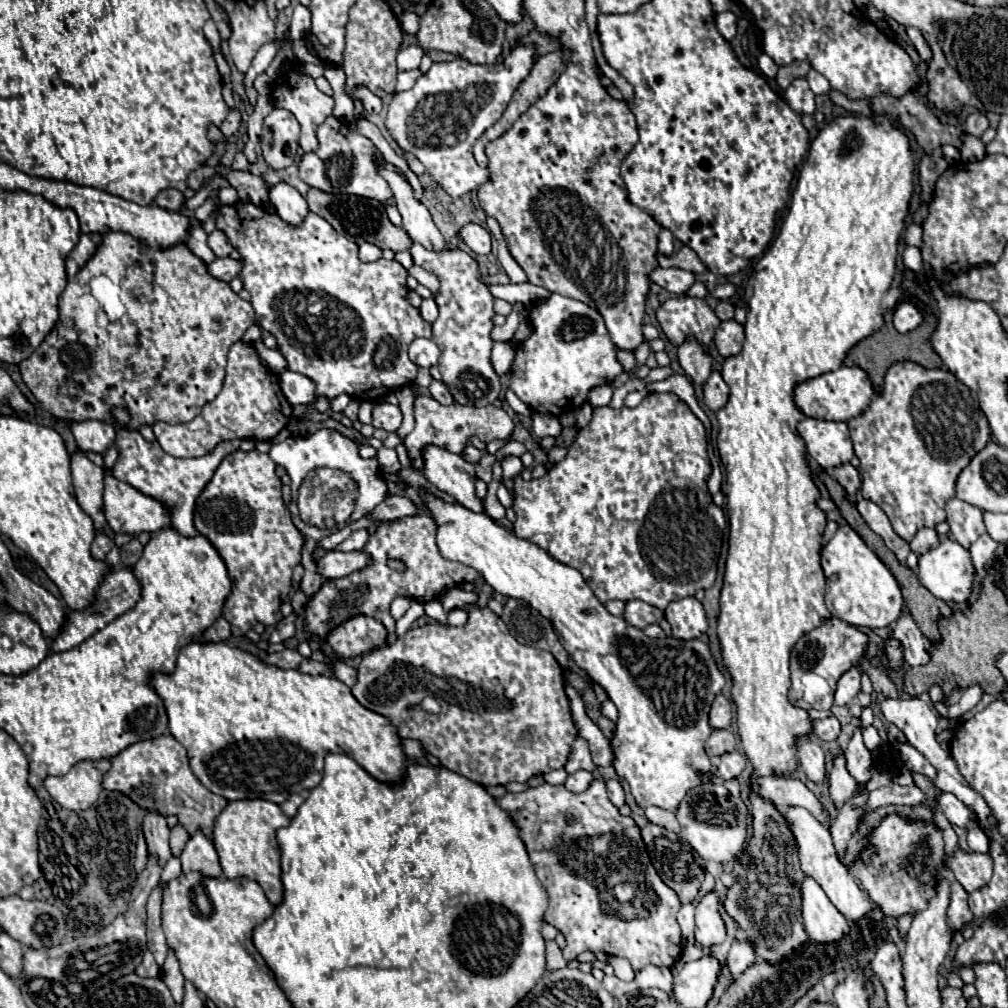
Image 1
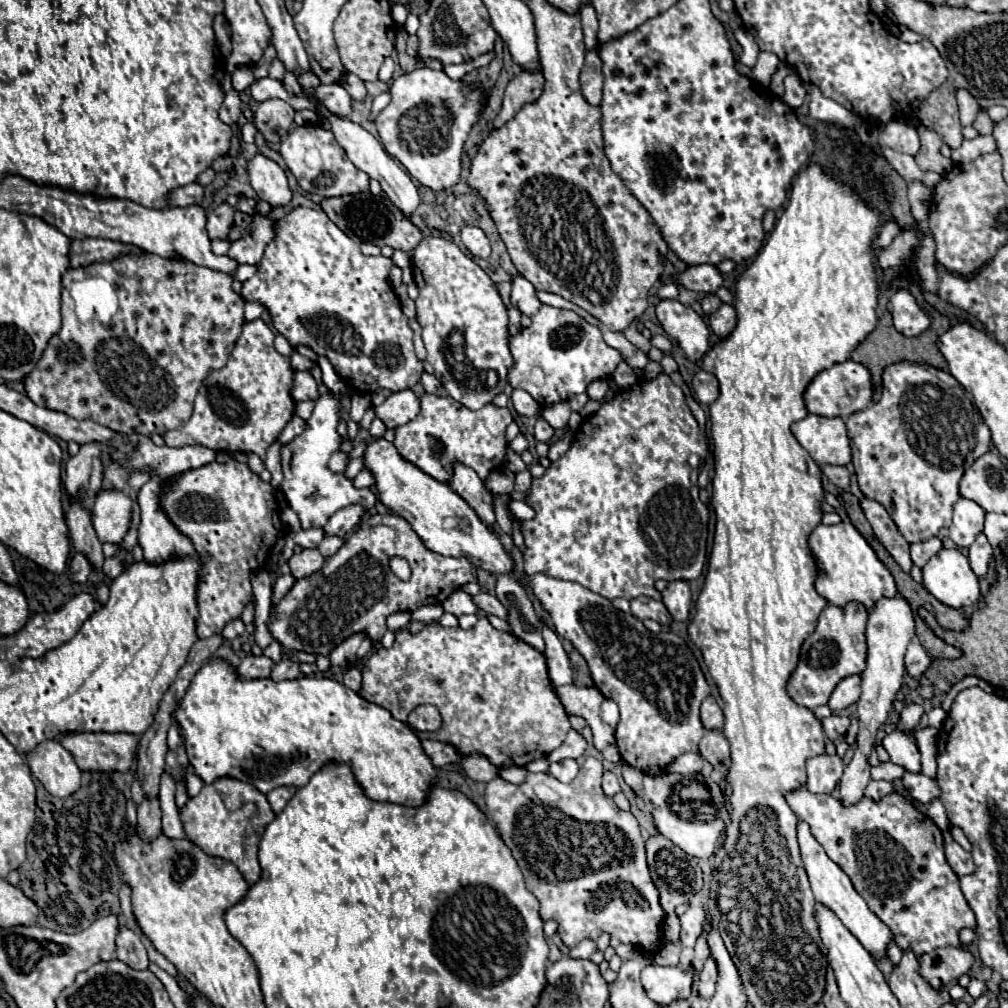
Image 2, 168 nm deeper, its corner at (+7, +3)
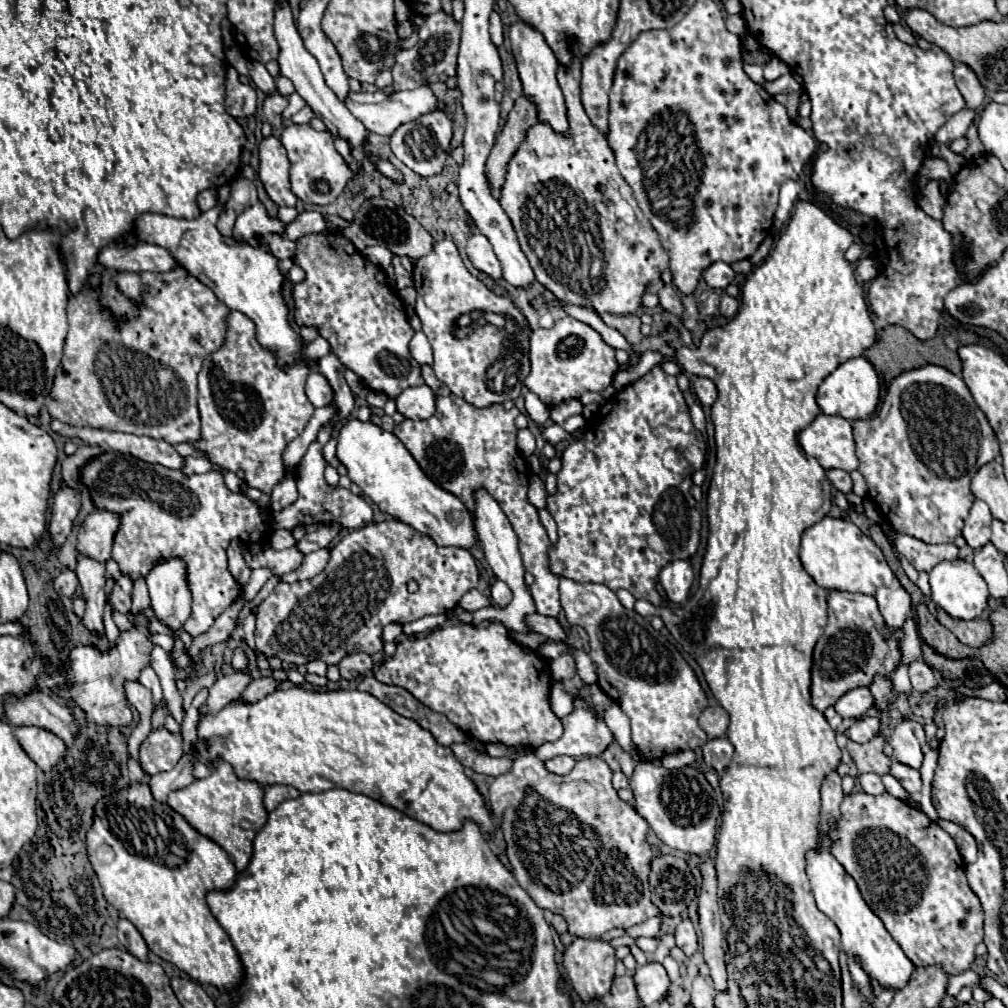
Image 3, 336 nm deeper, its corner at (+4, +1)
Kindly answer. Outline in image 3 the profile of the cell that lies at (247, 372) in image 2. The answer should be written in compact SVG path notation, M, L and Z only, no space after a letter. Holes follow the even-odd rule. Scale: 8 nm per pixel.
M230 312L226 318L226 338L224 344L206 356L204 366L198 374L198 406L202 416L202 440L194 442L196 448L210 454L214 464L220 464L232 472L244 470L244 482L250 488L256 488L264 494L270 494L274 486L286 476L286 468L282 462L284 448L302 434L308 420L314 414L314 406L304 394L304 384L308 376L308 368L298 364L288 370L280 370L276 366L276 358L266 352L256 336L254 336L254 322L244 316L242 312Z

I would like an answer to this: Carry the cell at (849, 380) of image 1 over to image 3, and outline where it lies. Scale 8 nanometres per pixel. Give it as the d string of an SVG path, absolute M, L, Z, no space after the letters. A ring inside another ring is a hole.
M850 358L844 364L840 364L818 388L816 402L824 414L838 414L846 420L860 420L868 418L880 400L880 378L874 370L874 366L864 358Z

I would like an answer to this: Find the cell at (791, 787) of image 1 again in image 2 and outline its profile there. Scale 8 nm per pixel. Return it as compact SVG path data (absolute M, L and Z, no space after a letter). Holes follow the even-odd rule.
M799 788L787 792L787 804L799 820L805 820L811 826L813 836L825 848L827 856L851 878L855 890L863 896L879 920L889 926L899 948L905 950L911 946L915 954L921 956L941 946L961 946L959 930L975 928L975 914L959 888L957 874L945 860L941 830L905 796L895 792L879 802L863 798L861 802L845 808L831 794L811 794L807 788Z

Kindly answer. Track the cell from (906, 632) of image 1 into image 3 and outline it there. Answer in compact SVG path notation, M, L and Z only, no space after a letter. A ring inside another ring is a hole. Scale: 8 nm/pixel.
M916 660L916 662L910 664L908 676L910 676L912 686L916 690L920 690L922 694L932 692L932 688L938 686L938 678L934 678L934 670L928 664L924 664L922 660Z

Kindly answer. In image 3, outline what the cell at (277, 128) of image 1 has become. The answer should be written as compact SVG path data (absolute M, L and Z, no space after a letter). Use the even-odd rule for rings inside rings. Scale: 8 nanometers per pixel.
M270 94L270 96L266 96L266 100L264 100L264 106L262 106L262 110L264 110L264 118L276 128L276 126L280 126L282 124L282 110L288 106L288 100L284 98L284 96L280 96L280 94Z

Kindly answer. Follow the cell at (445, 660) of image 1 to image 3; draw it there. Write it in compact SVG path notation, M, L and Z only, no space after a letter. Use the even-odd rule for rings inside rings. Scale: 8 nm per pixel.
M454 622L436 628L422 638L402 638L392 658L384 660L374 672L376 680L406 688L416 700L434 712L444 714L464 734L488 744L502 742L506 746L538 748L544 742L554 742L562 736L562 722L550 710L550 666L530 648L512 642L502 622L492 622L488 628L474 628L464 622Z

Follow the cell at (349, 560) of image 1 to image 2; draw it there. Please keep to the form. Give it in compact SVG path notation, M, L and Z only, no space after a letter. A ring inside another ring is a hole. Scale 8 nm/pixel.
M309 548L309 550L303 550L299 554L293 554L291 560L289 560L291 574L297 580L319 572L323 568L323 564L325 564L325 558L323 558L323 554L319 554L317 548Z

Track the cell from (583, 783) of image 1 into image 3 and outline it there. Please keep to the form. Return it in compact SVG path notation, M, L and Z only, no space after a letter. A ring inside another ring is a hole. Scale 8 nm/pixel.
M556 756L556 758L546 760L546 770L564 776L574 768L574 764L576 764L576 760L572 756Z

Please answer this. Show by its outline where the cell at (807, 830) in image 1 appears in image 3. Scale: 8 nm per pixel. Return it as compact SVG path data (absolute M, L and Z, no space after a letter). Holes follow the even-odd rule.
M824 848L810 850L806 874L810 878L810 886L812 886L818 908L838 926L838 930L842 934L844 952L850 958L858 960L862 964L864 972L872 980L876 980L880 986L890 988L890 990L904 988L910 982L910 976L916 966L902 952L902 948L890 936L890 932L884 928L882 920L868 908L868 904L864 902L864 898L858 892L854 878L842 868L842 864Z

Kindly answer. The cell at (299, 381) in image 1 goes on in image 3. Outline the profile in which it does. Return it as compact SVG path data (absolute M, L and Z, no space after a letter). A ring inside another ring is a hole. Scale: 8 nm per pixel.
M310 372L308 374L308 380L306 380L306 396L308 396L308 400L316 408L328 406L334 400L334 392L332 392L328 380L320 372Z

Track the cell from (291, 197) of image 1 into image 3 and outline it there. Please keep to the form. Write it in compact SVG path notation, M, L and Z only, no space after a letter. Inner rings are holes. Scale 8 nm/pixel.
M268 136L260 142L258 154L260 154L258 176L264 182L268 196L278 206L294 206L298 198L290 192L290 182L288 182L290 162L282 142L274 136Z

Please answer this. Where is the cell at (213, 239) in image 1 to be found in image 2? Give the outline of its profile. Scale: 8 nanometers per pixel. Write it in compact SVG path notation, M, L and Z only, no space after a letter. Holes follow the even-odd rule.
M229 204L217 206L211 216L207 218L207 234L211 240L225 240L229 234L229 228L233 226L235 218L235 208Z

